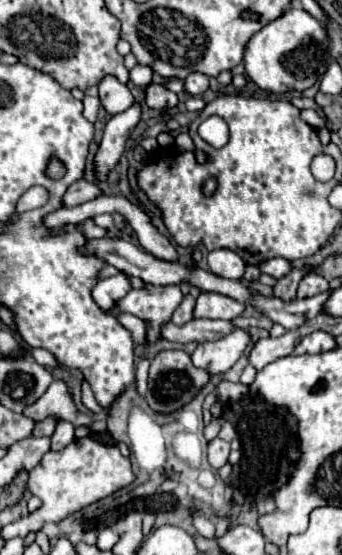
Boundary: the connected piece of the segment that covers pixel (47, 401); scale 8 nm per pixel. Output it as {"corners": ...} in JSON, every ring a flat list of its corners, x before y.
{"corners":[[54,380,48,386,48,390,34,404,30,404,22,414,36,422,52,416,56,420,70,422,74,428,88,426,92,422,92,416,88,412,78,410,78,406,74,404,72,392,64,380]]}

